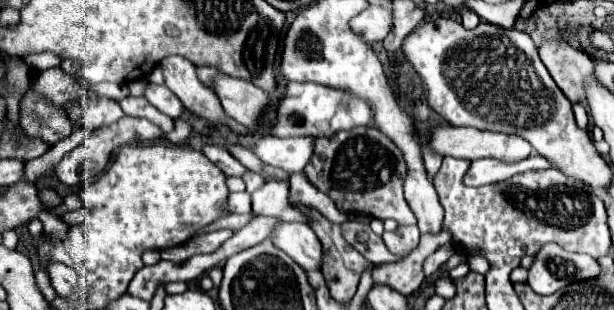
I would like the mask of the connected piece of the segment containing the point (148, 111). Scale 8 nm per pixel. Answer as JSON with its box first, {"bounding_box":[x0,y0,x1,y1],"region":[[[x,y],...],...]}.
{"bounding_box":[120,97,172,133],"region":[[[126,97],[120,101],[120,107],[126,115],[132,115],[132,117],[144,117],[156,125],[162,127],[164,133],[170,133],[172,131],[172,119],[164,113],[160,113],[154,105],[150,105],[144,97]]]}

